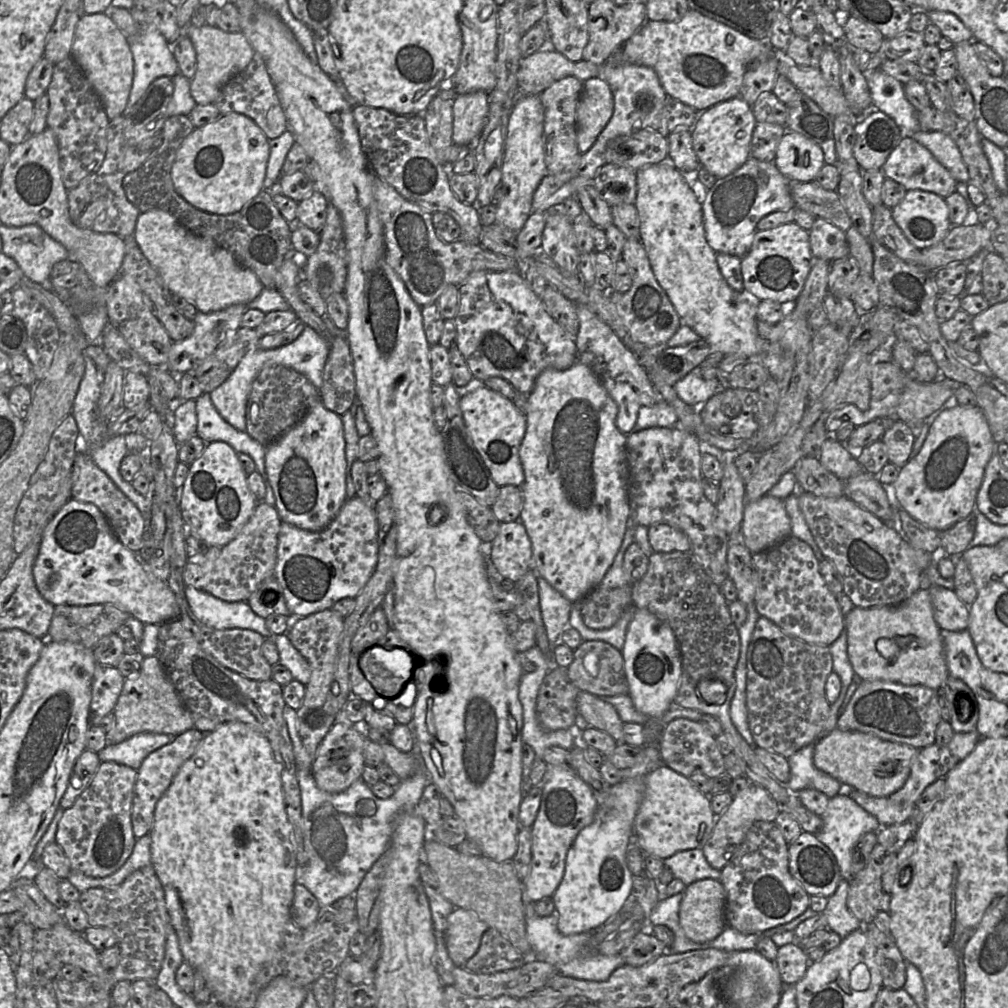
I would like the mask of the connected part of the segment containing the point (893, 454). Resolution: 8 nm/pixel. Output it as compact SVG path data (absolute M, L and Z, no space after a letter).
M896 420L881 437L887 449L889 463L898 469L902 468L911 459L915 439L913 431L902 421Z

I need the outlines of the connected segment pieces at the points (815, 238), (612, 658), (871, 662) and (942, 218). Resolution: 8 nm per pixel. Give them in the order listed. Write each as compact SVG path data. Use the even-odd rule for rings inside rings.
M815 218L809 236L814 258L832 261L850 254L846 232L828 220Z
M587 640L573 650L573 661L567 667L568 676L580 690L598 697L625 695L629 687L621 651L600 640Z
M919 589L907 600L894 606L855 607L844 617L847 654L854 673L861 680L884 680L907 686L922 685L938 690L949 676L941 629L934 619L929 589Z
M920 189L907 190L901 202L891 211L894 221L906 238L919 249L937 244L952 227L945 199L933 192Z

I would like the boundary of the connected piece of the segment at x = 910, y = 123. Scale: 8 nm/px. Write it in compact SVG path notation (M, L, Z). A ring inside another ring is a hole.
M879 68L864 73L874 109L893 118L903 136L920 130L917 109L907 100L904 84Z

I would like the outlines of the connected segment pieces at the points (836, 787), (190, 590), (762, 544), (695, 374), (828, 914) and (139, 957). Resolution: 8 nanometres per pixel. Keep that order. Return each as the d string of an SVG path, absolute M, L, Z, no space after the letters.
M815 743L808 744L787 758L790 778L785 786L792 793L806 788L814 788L831 798L842 793L844 787L838 780L815 767L813 763Z
M187 585L184 592L191 611L206 626L217 630L249 629L265 638L277 635L267 628L265 619L255 614L246 601L227 602Z
M769 494L747 502L740 525L742 543L752 553L767 550L791 535L785 501Z
M693 369L689 374L677 381L673 387L679 398L688 405L694 405L698 402L707 402L714 394L720 390L727 389L719 387L718 384L712 380L703 378L701 375L701 370L697 369Z
M841 879L835 892L827 898L827 905L822 912L826 918L828 930L837 933L841 938L851 932L861 929L862 922L850 913L846 901L849 890L849 882Z
M152 864L132 872L121 884L111 888L90 888L80 894L80 905L89 926L107 927L117 937L120 960L111 971L113 985L122 980L155 981L164 959L170 917L162 884Z

